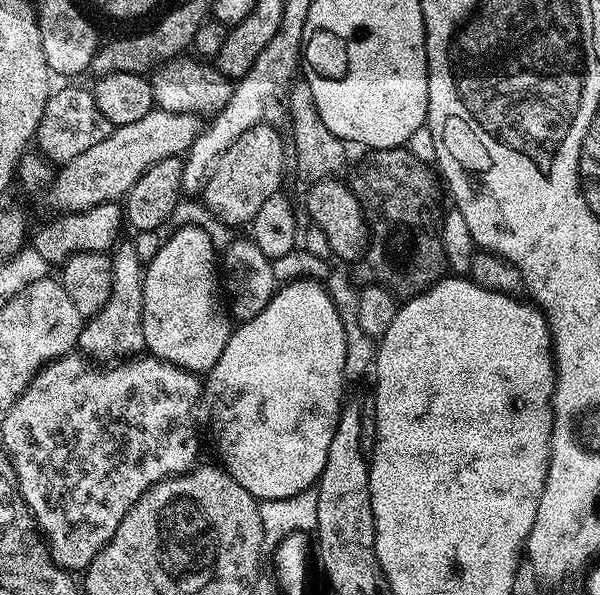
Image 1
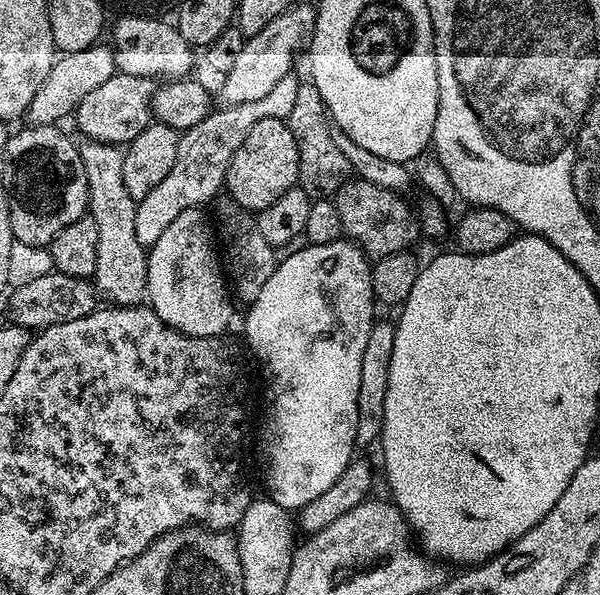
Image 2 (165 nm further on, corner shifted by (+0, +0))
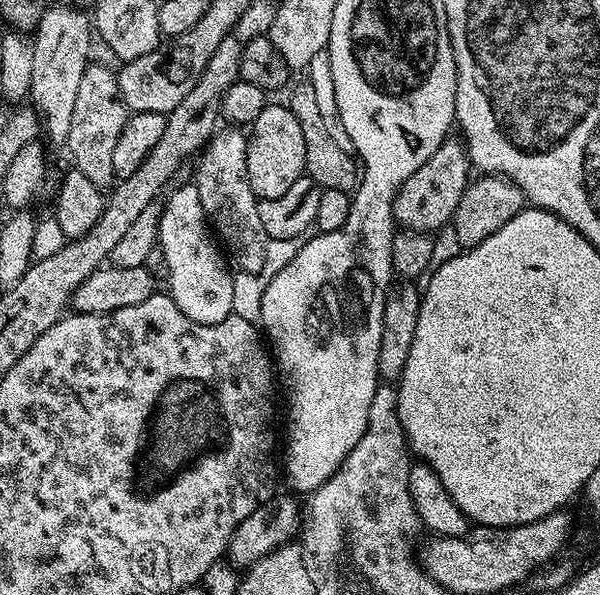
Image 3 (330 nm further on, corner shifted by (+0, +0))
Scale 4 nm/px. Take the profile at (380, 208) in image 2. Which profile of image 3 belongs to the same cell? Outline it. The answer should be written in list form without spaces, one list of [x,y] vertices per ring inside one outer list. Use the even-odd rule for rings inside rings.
[[[449,138],[440,145],[440,149],[396,192],[392,203],[392,219],[401,229],[410,232],[427,232],[436,234],[440,227],[451,221],[454,210],[458,210],[458,202],[462,202],[462,194],[468,189],[470,183],[470,161],[468,149],[459,139]]]

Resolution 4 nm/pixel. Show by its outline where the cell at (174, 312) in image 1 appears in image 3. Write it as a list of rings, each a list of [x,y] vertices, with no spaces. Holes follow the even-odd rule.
[[[188,182],[174,189],[162,204],[158,248],[161,253],[164,251],[164,264],[169,268],[167,291],[186,318],[199,324],[217,324],[233,315],[233,273],[227,272],[229,261],[210,231],[195,183]]]

